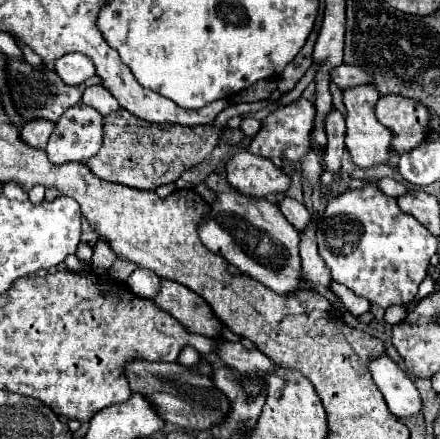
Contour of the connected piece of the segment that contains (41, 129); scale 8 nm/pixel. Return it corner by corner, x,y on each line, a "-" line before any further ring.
31,120
21,128
19,136
27,146
43,148
53,130
55,130
55,124
51,120

